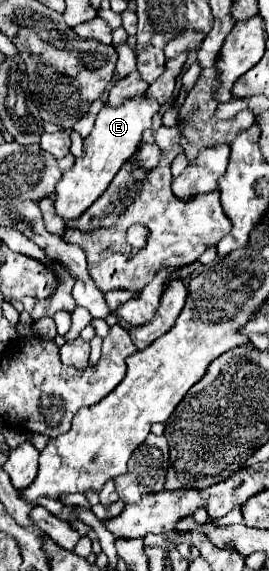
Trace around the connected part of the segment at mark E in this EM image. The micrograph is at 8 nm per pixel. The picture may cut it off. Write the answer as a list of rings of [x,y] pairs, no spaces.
[[[146,95],[130,97],[122,101],[120,107],[106,105],[94,123],[92,133],[84,139],[84,153],[80,159],[74,161],[74,167],[64,173],[62,181],[56,185],[56,213],[62,219],[76,219],[80,217],[110,185],[118,169],[136,153],[140,145],[142,131],[146,131],[152,125],[152,117],[158,113],[160,105],[156,99],[150,99]]]

